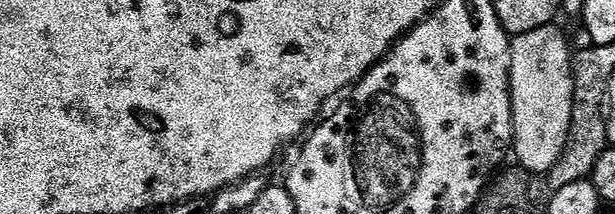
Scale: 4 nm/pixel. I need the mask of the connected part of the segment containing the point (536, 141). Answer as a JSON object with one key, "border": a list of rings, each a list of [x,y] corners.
{"border":[[[556,25],[539,27],[530,33],[522,33],[512,39],[512,68],[508,76],[512,86],[512,133],[514,155],[520,158],[519,166],[529,173],[551,172],[560,161],[568,145],[572,130],[572,102],[574,81],[572,80],[573,48],[568,48],[568,39]]]}

